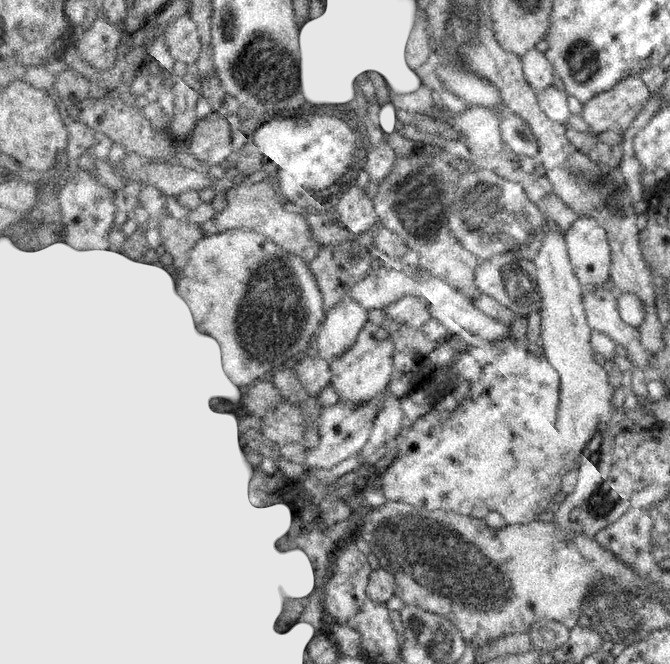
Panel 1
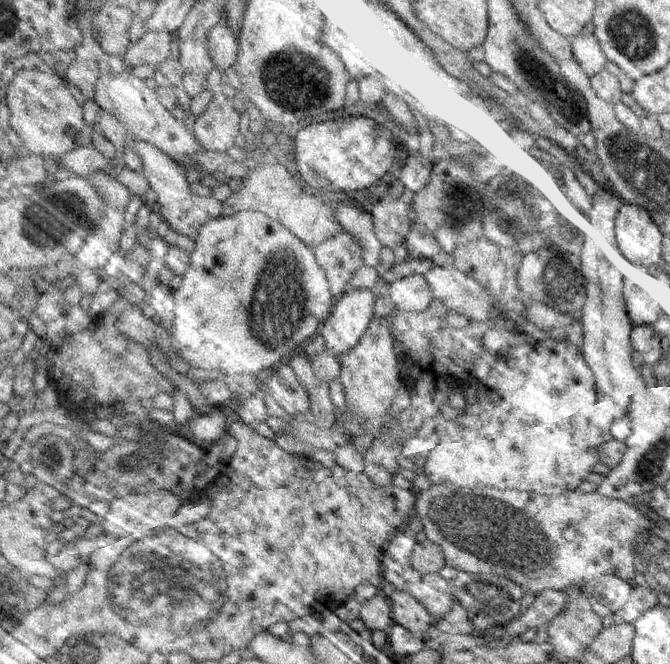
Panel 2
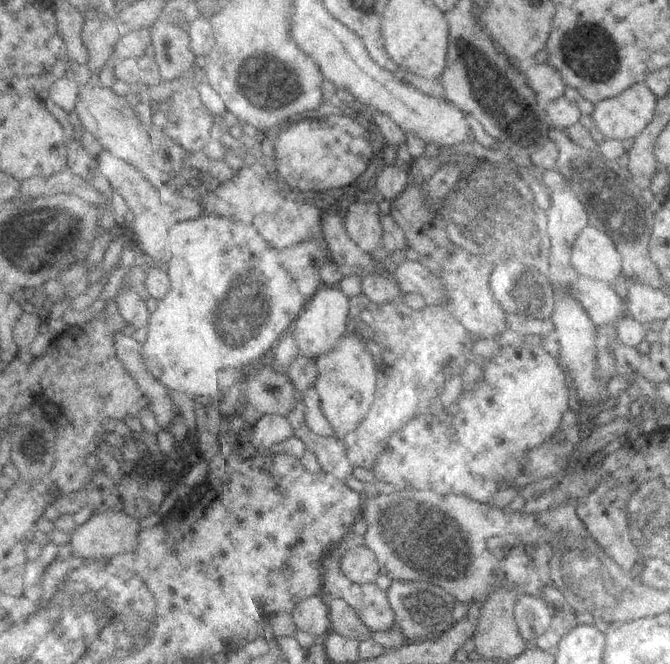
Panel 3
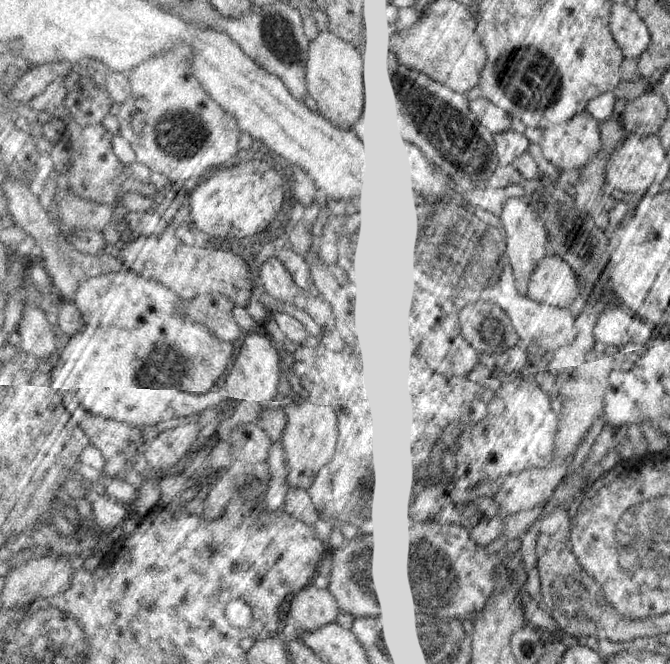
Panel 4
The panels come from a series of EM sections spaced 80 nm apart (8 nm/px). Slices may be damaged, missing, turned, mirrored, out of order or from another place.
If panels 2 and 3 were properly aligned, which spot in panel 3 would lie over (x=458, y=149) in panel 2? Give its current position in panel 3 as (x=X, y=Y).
(x=430, y=152)

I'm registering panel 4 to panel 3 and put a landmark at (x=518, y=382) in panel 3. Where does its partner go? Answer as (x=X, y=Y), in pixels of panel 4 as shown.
(x=513, y=411)

